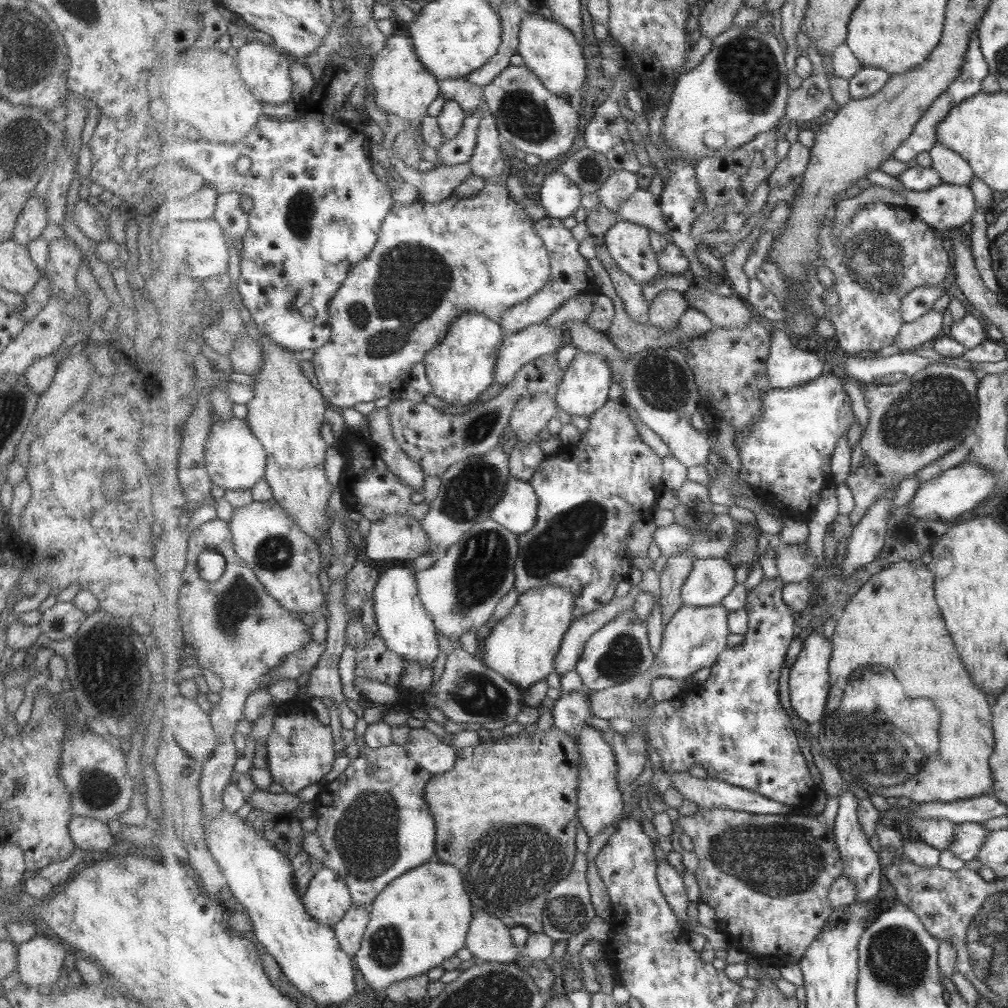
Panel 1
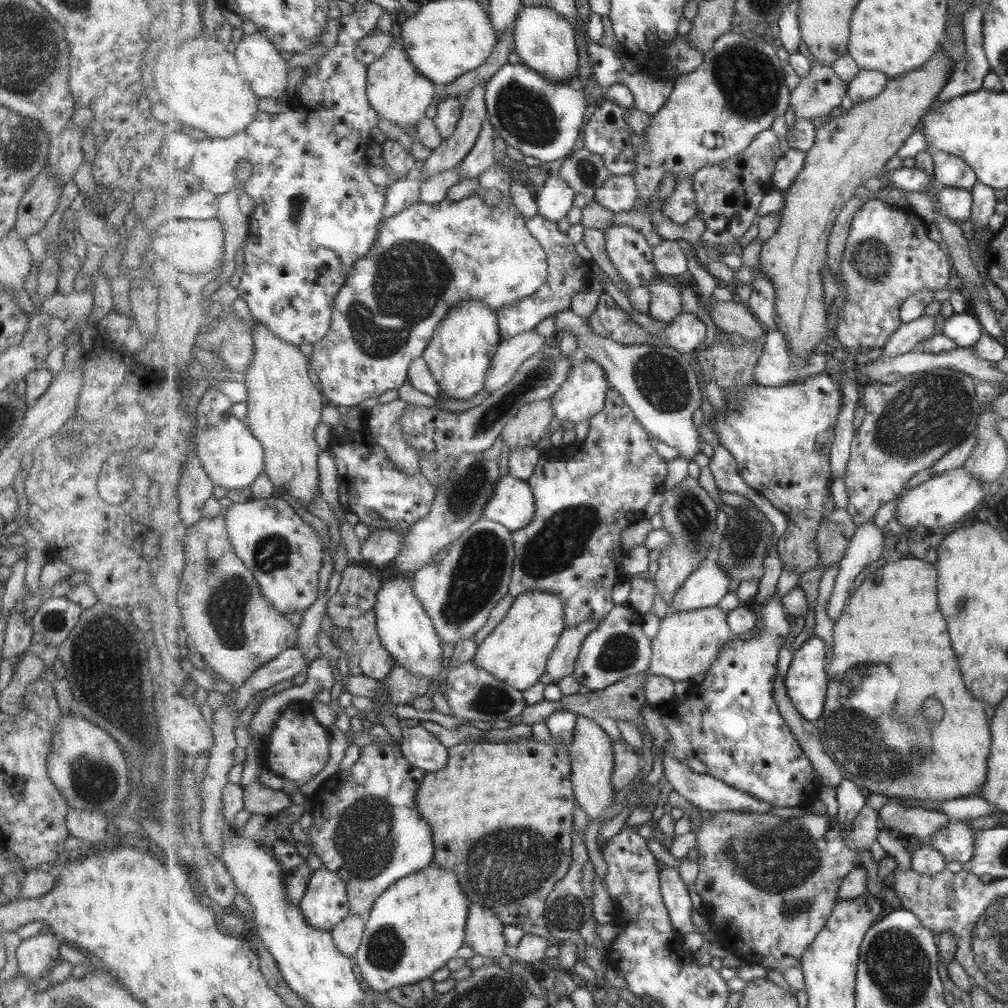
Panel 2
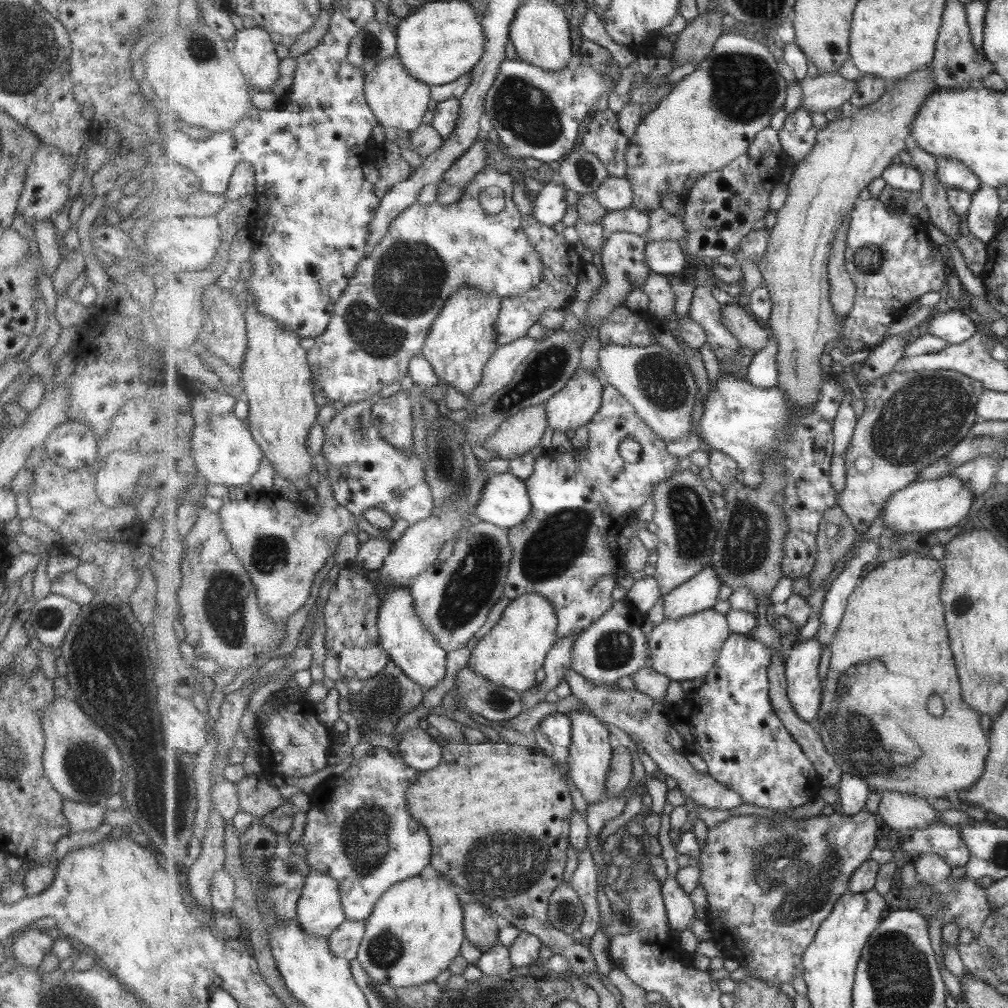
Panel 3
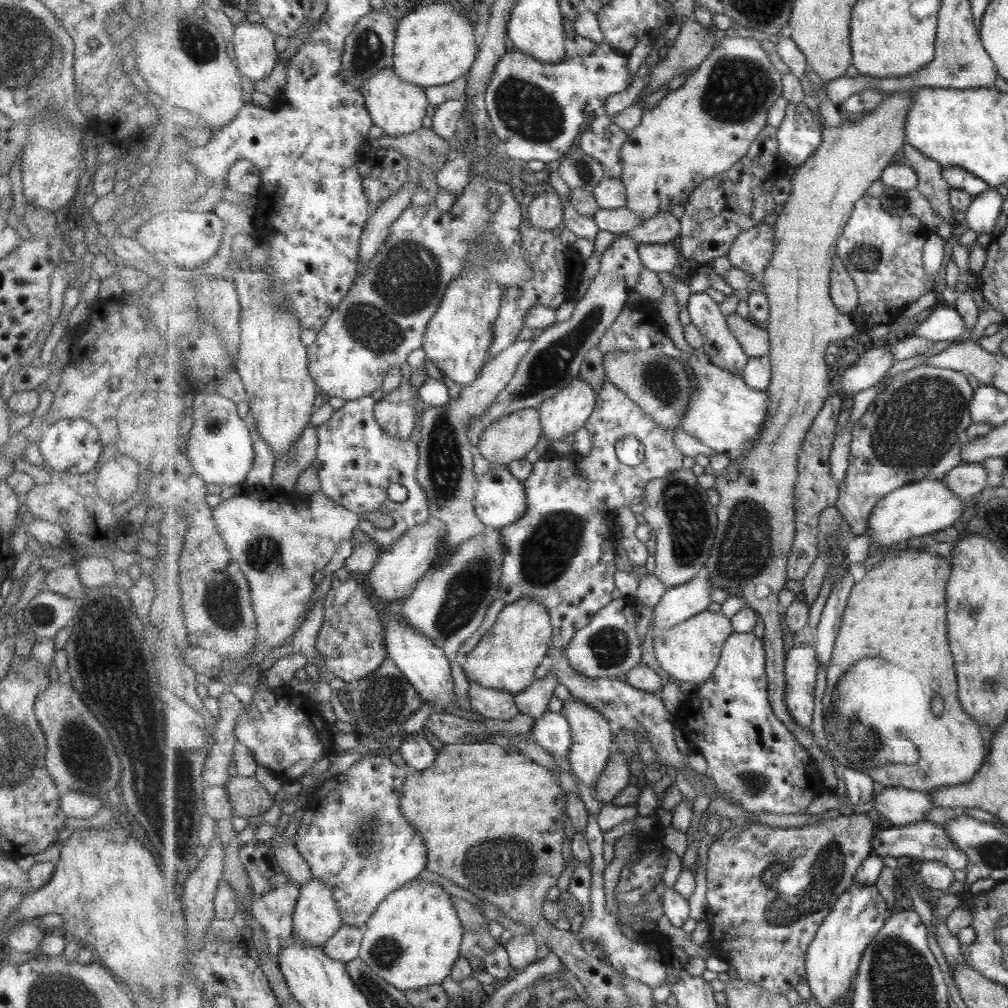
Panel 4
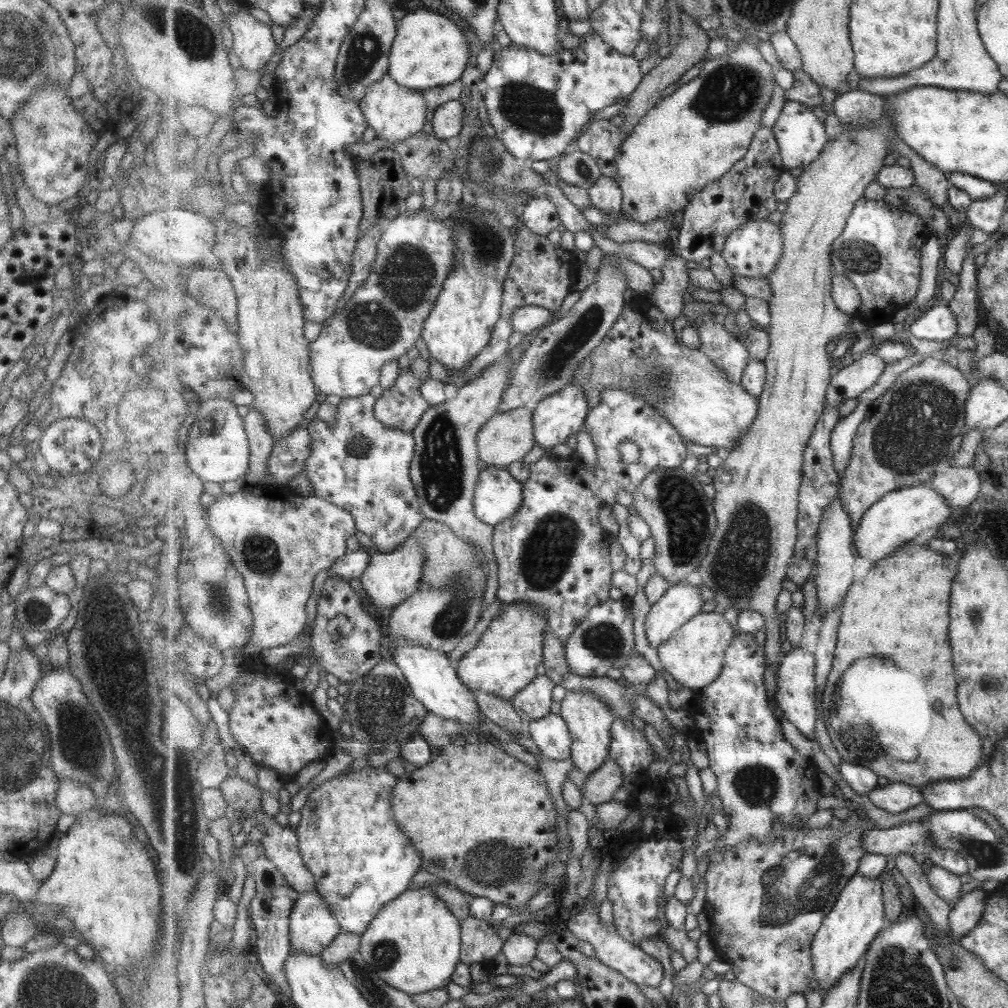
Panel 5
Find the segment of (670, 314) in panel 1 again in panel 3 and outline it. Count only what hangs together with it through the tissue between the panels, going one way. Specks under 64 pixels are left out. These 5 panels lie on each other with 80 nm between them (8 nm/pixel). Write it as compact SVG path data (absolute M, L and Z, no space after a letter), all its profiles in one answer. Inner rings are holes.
M651 272L645 286L642 286L642 290L651 299L649 312L655 314L654 318L666 318L664 320L667 321L668 314L672 313L675 308L675 296L665 275L660 272Z

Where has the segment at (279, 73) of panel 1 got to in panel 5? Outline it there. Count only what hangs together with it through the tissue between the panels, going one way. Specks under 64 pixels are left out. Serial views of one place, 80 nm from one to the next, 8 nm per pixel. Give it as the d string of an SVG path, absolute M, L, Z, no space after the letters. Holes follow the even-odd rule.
M249 5L241 6L229 18L234 35L234 52L241 60L241 68L257 72L263 68L278 50L273 32L261 20L255 20Z

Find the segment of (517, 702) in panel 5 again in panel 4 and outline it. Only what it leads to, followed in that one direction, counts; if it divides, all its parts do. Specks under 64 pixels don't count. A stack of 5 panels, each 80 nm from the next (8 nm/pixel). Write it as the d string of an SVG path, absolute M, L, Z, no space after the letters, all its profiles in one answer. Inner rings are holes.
M550 671L544 677L533 681L528 689L515 695L520 714L532 716L534 720L545 716L550 711L549 702L555 696L557 686L559 679Z

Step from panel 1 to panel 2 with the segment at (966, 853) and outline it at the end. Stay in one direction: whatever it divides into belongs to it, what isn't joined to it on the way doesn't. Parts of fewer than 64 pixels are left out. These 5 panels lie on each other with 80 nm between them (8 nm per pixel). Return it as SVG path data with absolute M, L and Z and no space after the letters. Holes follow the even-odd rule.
M950 819L944 829L938 830L931 839L936 848L946 858L947 862L970 862L973 850L973 829L965 821Z

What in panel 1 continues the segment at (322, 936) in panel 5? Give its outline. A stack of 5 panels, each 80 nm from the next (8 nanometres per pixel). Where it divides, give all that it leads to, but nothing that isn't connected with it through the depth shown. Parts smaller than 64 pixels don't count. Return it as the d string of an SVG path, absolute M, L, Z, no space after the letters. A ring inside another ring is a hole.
M325 866L316 872L302 898L317 922L334 928L354 905L348 882L336 870Z

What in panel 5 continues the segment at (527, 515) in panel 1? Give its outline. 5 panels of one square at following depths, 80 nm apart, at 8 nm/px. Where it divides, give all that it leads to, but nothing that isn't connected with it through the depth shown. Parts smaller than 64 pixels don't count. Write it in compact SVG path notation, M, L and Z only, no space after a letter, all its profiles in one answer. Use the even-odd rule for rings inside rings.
M488 466L480 473L475 495L477 518L494 528L524 505L524 485L507 468Z

